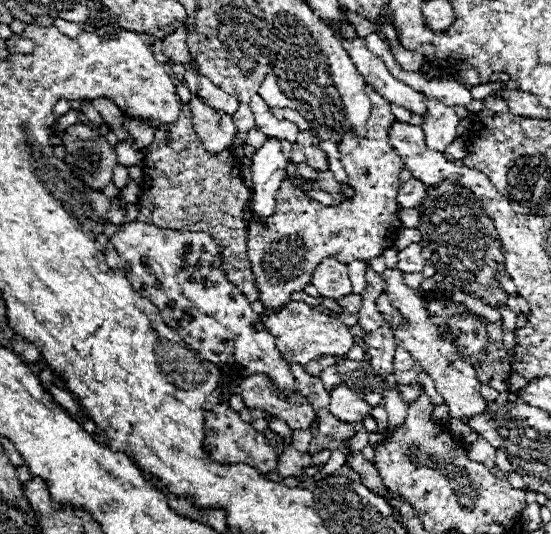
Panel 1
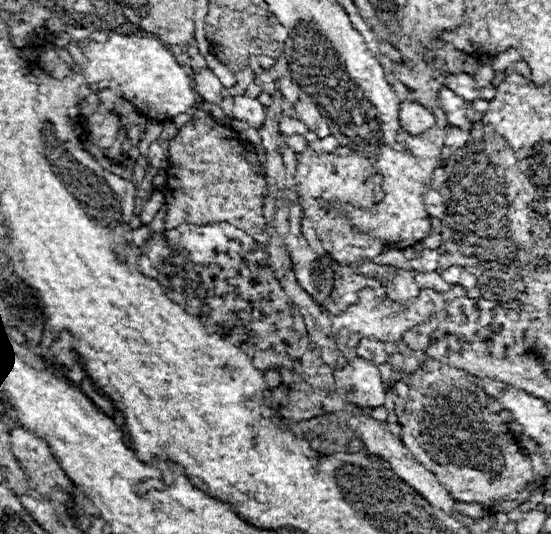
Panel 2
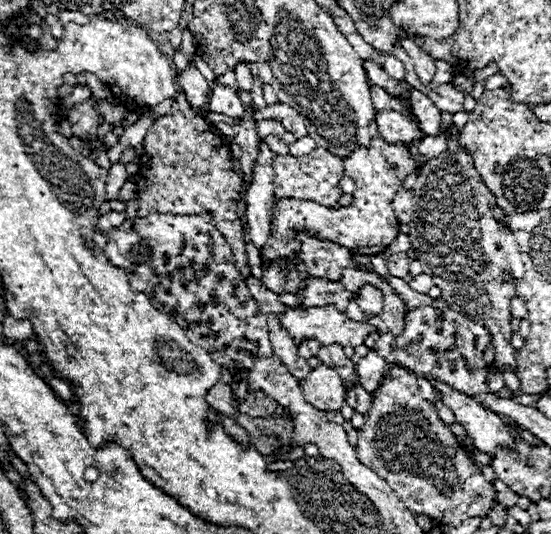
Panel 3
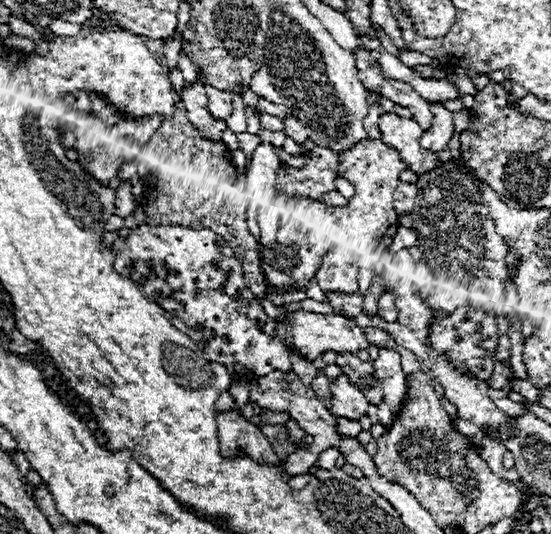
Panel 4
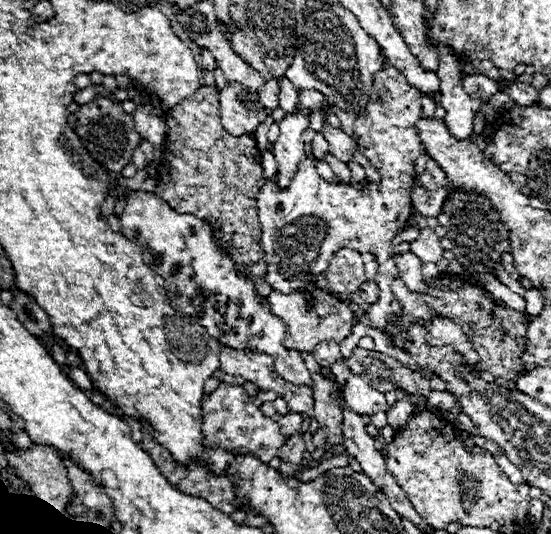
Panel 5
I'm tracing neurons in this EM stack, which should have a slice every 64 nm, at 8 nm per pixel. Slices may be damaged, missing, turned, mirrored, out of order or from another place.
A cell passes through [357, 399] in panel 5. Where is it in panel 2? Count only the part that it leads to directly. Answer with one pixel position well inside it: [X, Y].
[359, 383]

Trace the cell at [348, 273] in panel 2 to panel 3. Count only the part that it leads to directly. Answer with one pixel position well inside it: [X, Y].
[317, 292]

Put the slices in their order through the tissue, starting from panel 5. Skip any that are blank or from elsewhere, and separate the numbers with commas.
5, 1, 4, 3, 2

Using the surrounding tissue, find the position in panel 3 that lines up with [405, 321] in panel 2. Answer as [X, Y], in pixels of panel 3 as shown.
[368, 326]

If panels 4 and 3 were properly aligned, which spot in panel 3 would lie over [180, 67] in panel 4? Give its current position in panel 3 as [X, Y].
[184, 60]

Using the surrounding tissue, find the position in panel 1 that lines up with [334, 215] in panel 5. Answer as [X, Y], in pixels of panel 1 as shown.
[317, 232]

